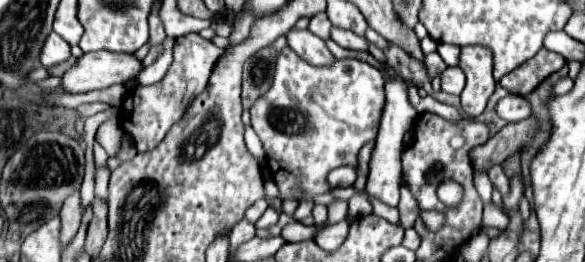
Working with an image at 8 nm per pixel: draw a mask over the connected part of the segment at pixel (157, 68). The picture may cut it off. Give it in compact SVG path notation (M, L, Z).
M166 37L162 41L162 51L156 57L156 61L138 73L138 85L148 85L148 83L160 81L172 65L172 53L174 53L174 39Z

